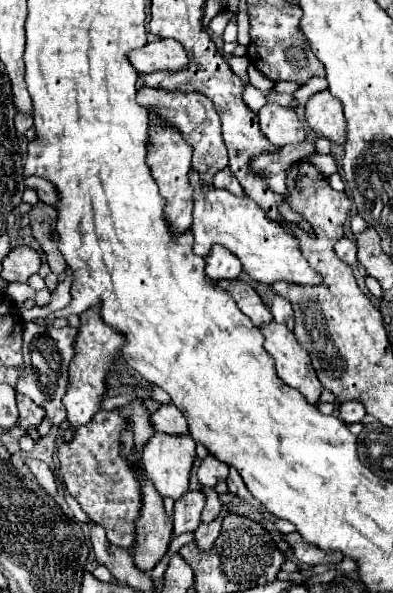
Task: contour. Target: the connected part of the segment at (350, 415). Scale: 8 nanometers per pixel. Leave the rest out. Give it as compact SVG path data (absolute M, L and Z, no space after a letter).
M348 401L348 403L342 403L340 409L338 409L338 417L350 425L350 423L360 423L366 415L366 409L362 407L362 403L358 401Z

